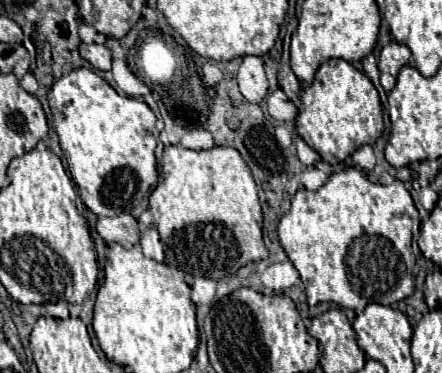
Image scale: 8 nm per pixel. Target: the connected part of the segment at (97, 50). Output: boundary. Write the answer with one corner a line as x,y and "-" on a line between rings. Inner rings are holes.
79,45
79,53
85,61
89,61
95,69
99,71
109,71
111,69
111,51
105,45

